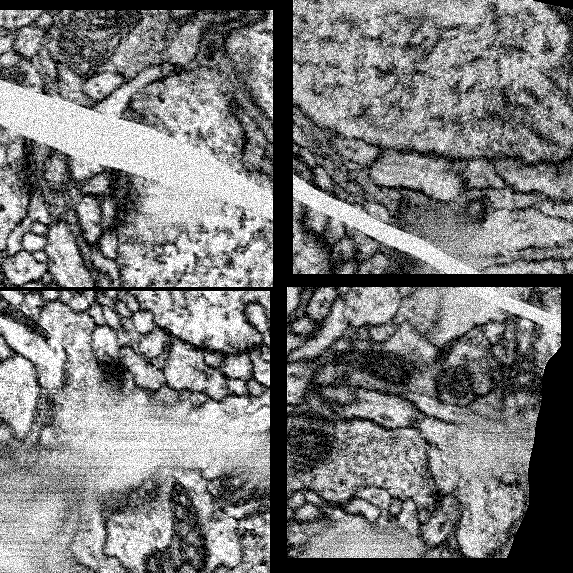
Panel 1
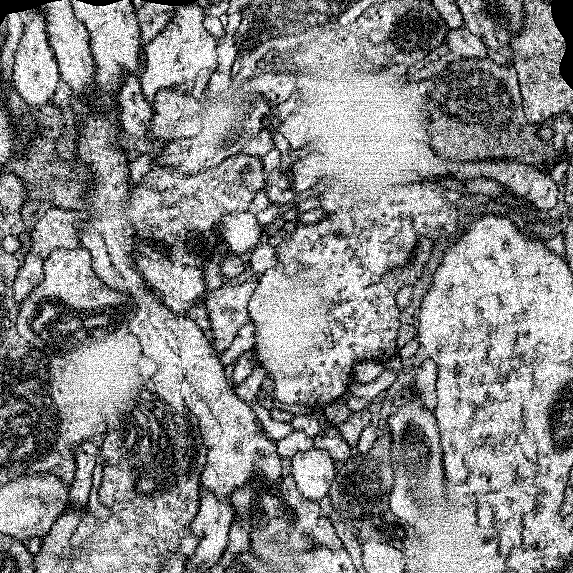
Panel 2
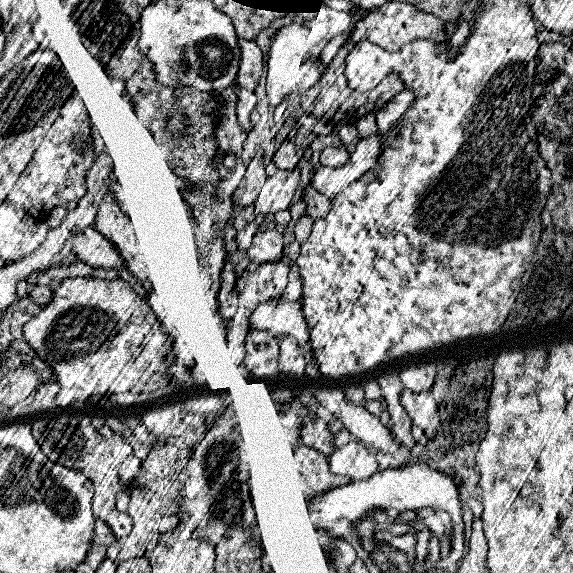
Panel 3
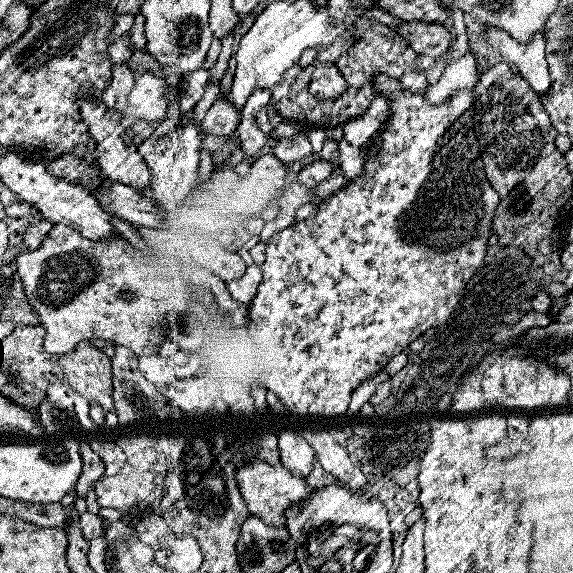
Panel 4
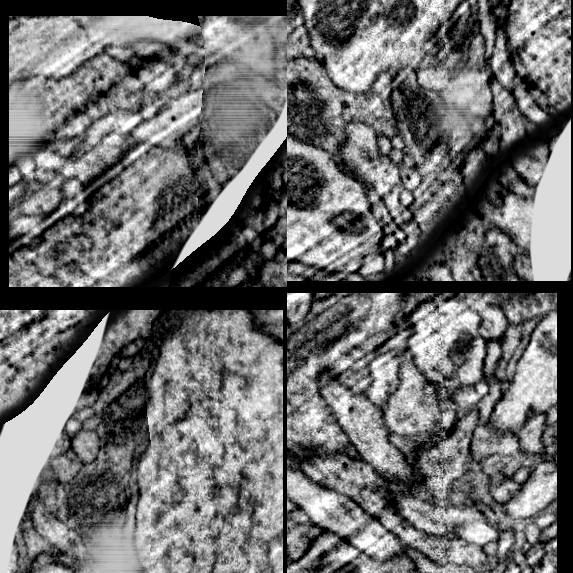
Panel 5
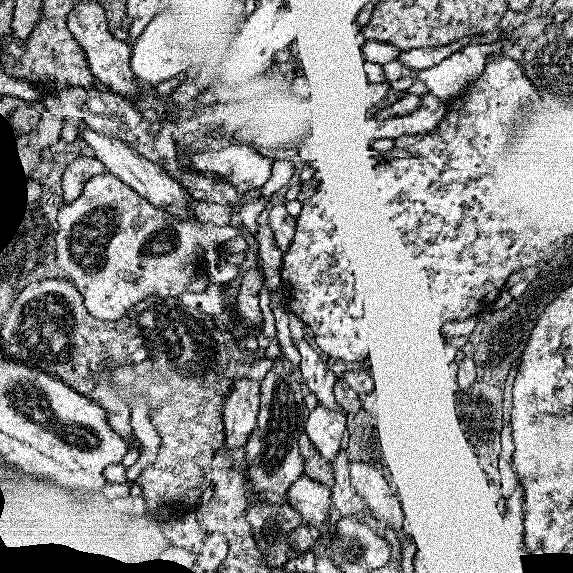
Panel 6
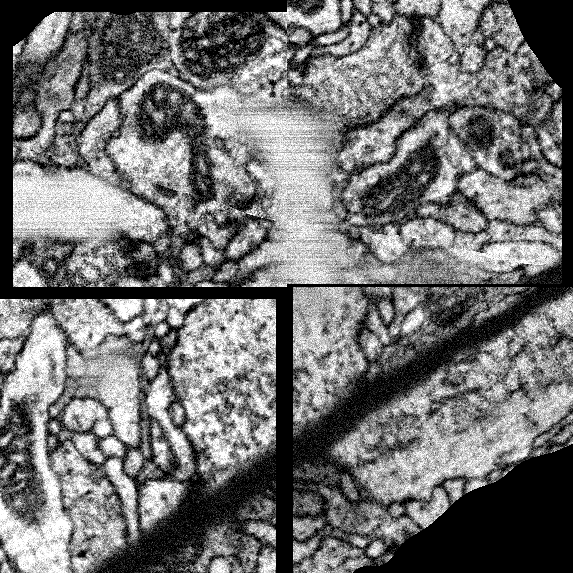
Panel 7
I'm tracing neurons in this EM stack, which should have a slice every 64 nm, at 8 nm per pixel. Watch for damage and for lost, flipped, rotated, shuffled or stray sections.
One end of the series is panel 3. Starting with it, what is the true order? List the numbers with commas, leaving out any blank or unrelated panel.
3, 4, 5, 6, 7, 1, 2

